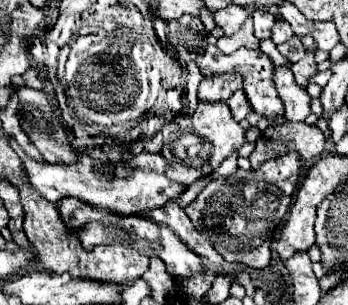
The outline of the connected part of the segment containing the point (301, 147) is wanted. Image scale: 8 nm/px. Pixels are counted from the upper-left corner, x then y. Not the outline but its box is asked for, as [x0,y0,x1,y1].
[250,121,326,169]

